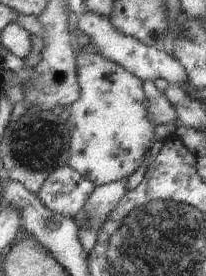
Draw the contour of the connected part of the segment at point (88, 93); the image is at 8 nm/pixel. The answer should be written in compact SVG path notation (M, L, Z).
M78 51L81 98L68 106L71 149L67 164L96 186L126 181L142 164L151 161L150 146L158 138L157 124L149 118L143 80L101 54Z

